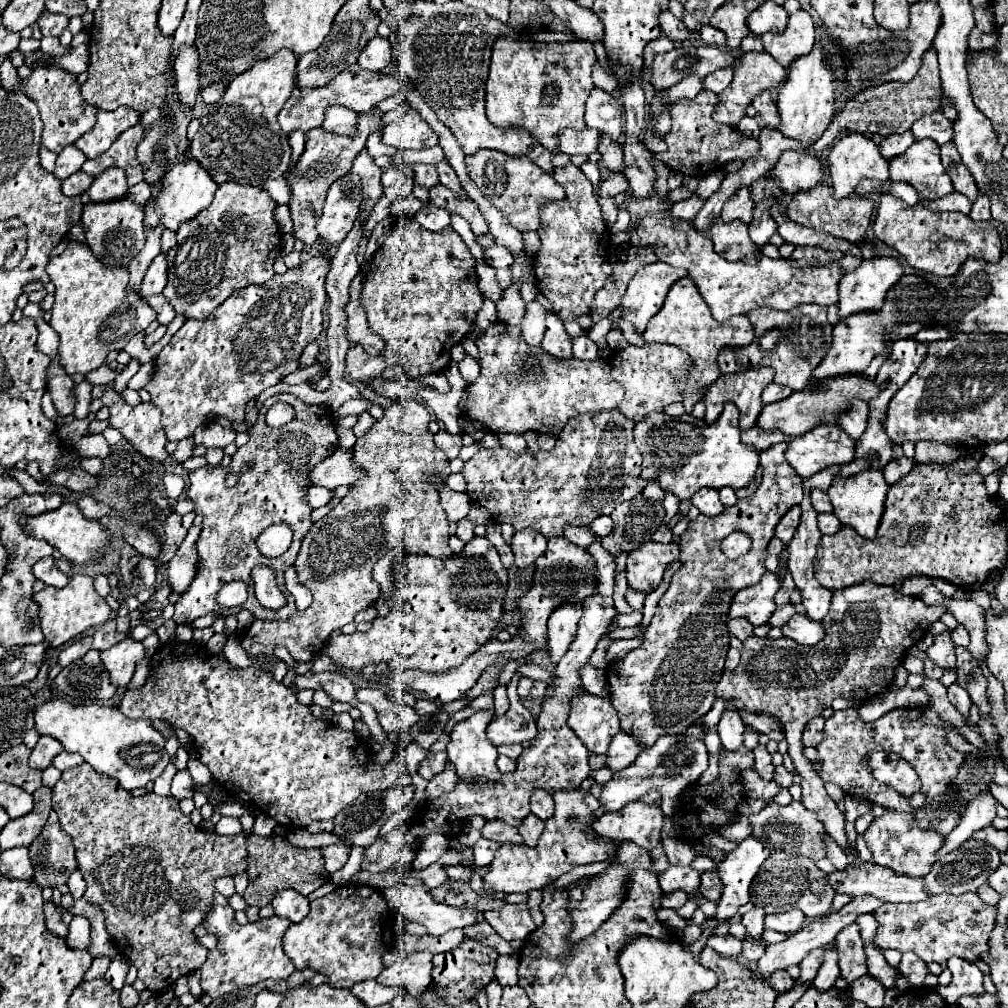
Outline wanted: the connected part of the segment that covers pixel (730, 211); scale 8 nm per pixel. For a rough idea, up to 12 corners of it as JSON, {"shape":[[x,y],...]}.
{"shape":[[738,189],[722,207],[722,221],[750,223],[748,189]]}

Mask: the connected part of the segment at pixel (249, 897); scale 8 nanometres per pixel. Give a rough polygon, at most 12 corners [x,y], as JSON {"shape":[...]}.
{"shape":[[248,835],[248,905],[330,881],[320,847]]}

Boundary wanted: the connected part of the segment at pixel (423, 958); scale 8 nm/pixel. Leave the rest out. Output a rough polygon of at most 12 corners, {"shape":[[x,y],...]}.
{"shape":[[416,951],[376,981],[420,995],[432,983],[432,953]]}

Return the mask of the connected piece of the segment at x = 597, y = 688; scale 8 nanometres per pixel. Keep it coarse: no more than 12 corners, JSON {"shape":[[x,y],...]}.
{"shape":[[580,669],[588,693],[612,701],[604,669]]}

